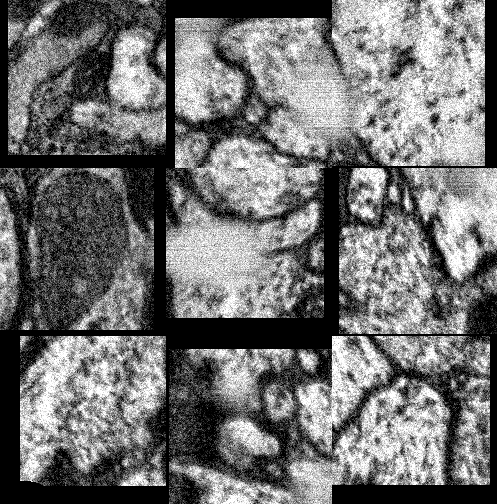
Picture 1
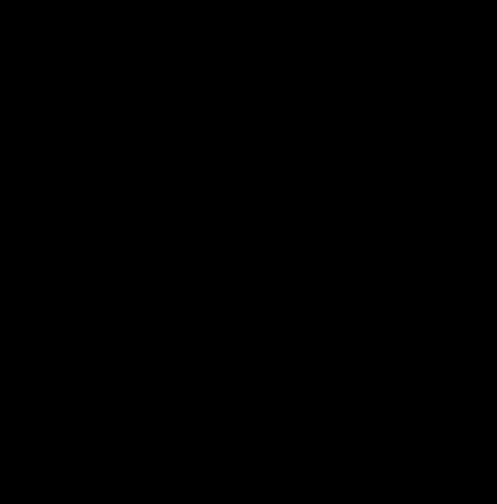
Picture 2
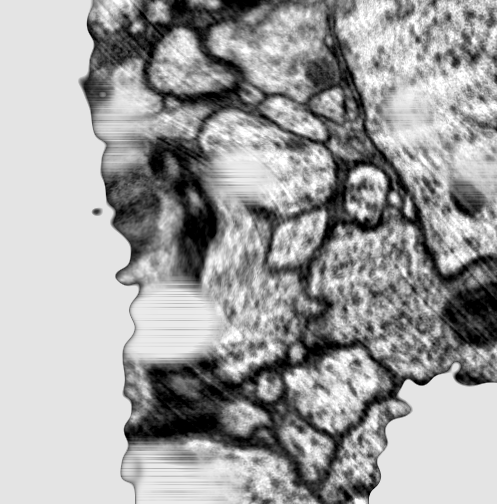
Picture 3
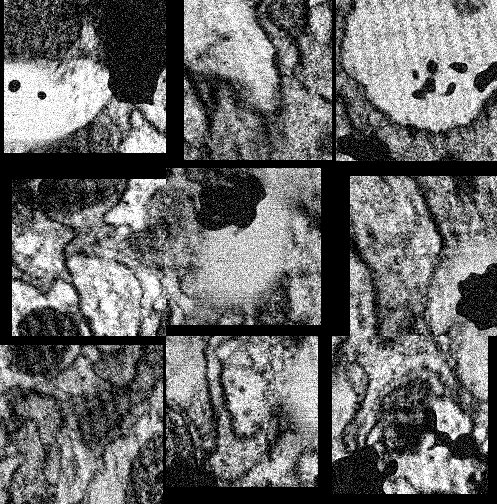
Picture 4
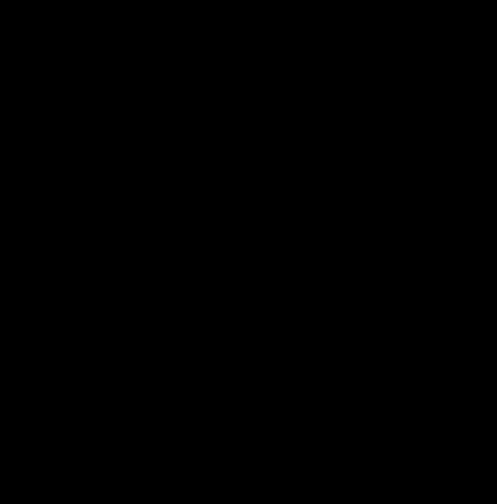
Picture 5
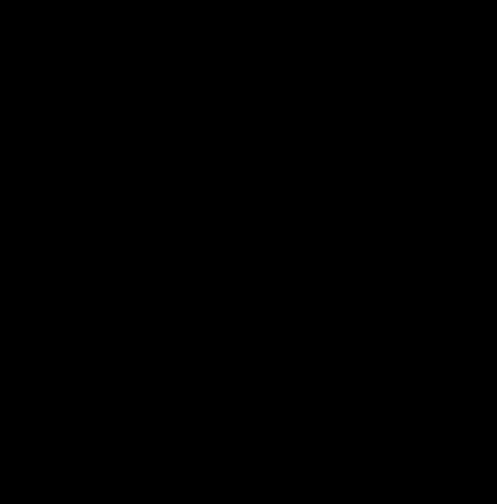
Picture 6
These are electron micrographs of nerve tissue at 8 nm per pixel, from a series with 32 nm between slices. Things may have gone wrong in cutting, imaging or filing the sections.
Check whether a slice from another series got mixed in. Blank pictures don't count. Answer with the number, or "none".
4

